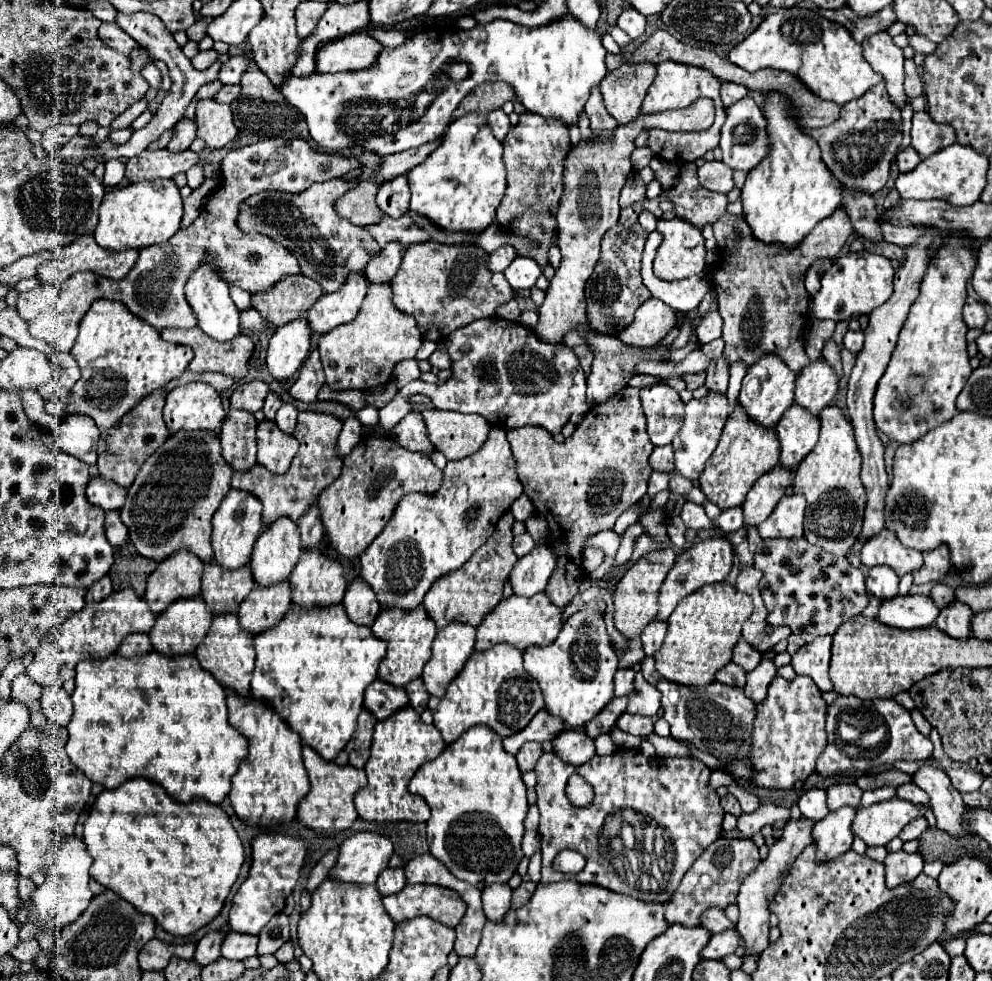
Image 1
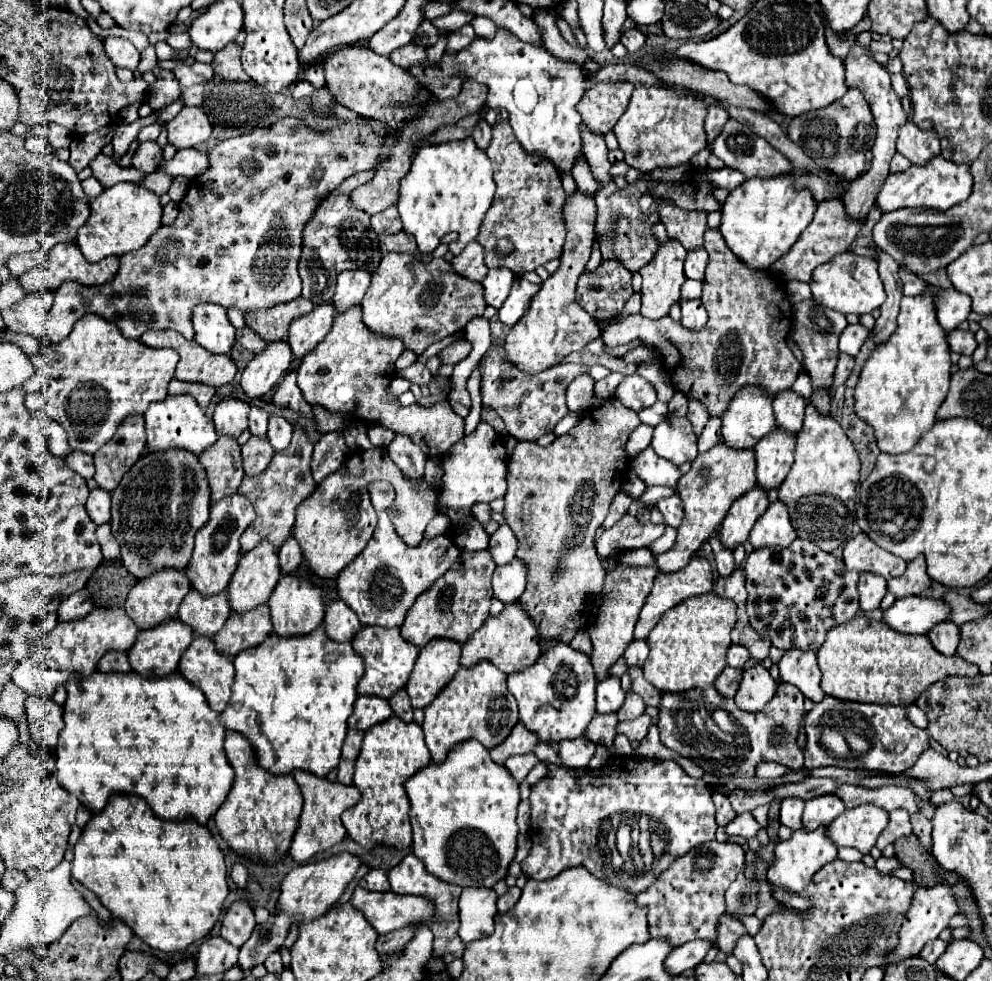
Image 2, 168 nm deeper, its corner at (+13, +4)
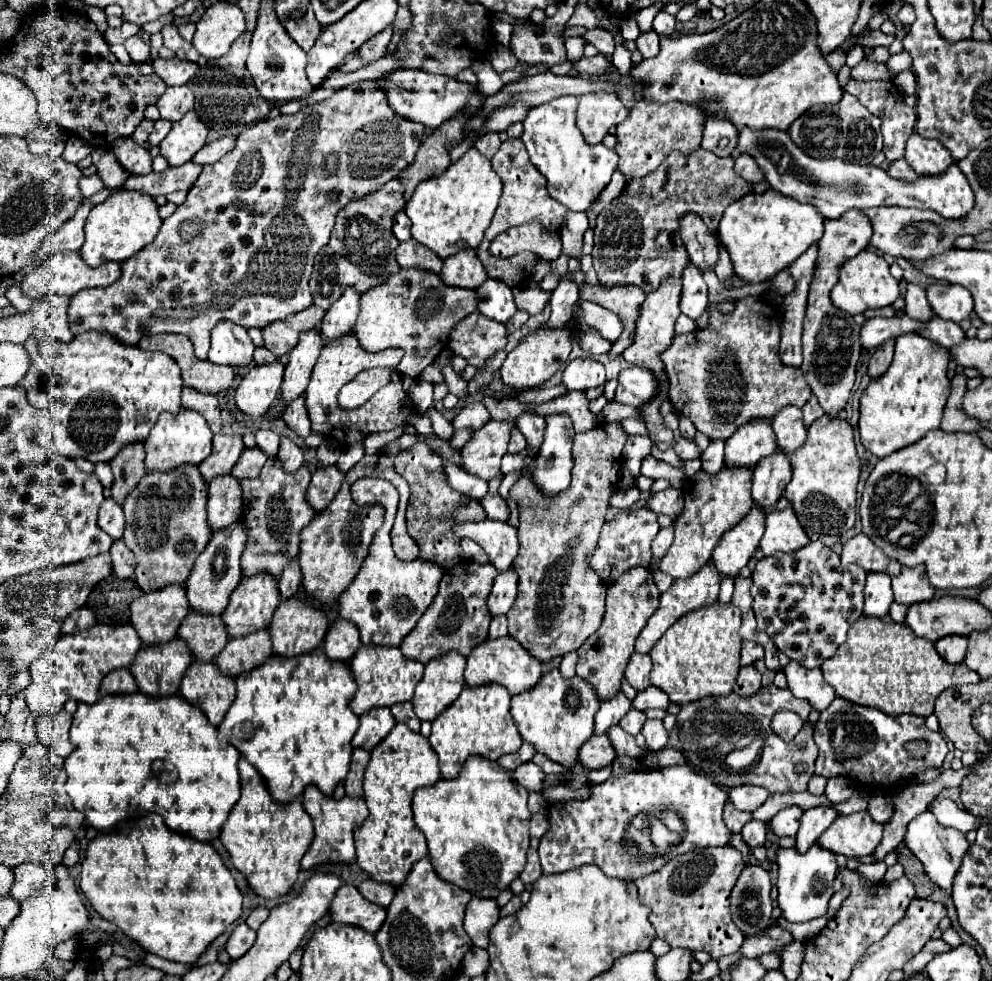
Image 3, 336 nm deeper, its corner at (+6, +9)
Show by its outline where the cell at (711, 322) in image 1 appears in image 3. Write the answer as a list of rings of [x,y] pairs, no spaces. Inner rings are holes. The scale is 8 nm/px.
[[[690,260],[684,268],[684,274],[682,274],[680,308],[686,316],[690,316],[692,320],[698,320],[706,312],[706,306],[708,306],[708,288],[702,280],[700,270]]]

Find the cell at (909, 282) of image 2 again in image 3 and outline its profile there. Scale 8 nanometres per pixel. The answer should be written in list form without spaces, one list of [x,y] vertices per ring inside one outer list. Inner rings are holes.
[[[934,282],[934,284],[926,286],[926,298],[928,298],[934,314],[940,316],[942,320],[962,322],[974,310],[972,294],[958,284]]]

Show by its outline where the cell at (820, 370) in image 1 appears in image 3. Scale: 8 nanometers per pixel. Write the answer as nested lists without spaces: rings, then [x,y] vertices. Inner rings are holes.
[[[784,406],[772,418],[772,428],[778,448],[786,454],[792,454],[806,440],[806,426],[802,422],[802,410],[798,406]]]

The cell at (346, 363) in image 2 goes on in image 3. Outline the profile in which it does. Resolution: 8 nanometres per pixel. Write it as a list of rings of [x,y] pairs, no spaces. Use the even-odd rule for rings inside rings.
[[[348,332],[340,336],[340,340],[332,340],[326,344],[322,350],[312,376],[310,384],[306,388],[306,408],[312,420],[312,430],[318,430],[326,436],[336,438],[342,446],[350,446],[354,442],[362,442],[368,434],[374,432],[384,432],[384,430],[394,430],[396,426],[402,426],[408,422],[408,418],[414,414],[414,404],[410,402],[408,394],[402,390],[402,378],[394,372],[392,382],[388,382],[384,388],[380,388],[366,404],[354,410],[344,410],[338,406],[338,392],[344,384],[348,384],[358,372],[376,368],[376,366],[388,366],[394,370],[402,360],[402,352],[398,348],[388,348],[382,352],[368,352],[360,346],[358,338],[354,332]]]

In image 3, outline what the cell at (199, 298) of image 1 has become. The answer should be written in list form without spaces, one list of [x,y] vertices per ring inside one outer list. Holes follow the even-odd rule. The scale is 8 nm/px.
[[[220,320],[212,328],[212,346],[208,352],[208,360],[214,364],[244,366],[252,362],[254,348],[256,346],[252,344],[244,326],[230,320]]]

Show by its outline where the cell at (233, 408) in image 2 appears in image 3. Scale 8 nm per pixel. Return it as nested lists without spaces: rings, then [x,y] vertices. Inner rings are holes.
[[[214,434],[212,444],[214,444],[212,454],[208,456],[208,460],[200,464],[200,472],[206,482],[212,480],[214,476],[230,472],[244,450],[244,442],[240,434]]]

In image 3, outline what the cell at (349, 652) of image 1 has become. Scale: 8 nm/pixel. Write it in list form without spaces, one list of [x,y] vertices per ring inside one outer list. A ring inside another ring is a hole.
[[[322,646],[314,648],[312,652],[304,652],[304,654],[300,654],[300,656],[292,656],[292,658],[272,654],[272,656],[266,658],[264,664],[260,664],[260,666],[256,666],[256,668],[244,672],[244,674],[240,674],[240,676],[236,678],[236,700],[234,700],[234,704],[230,706],[228,714],[224,716],[222,724],[218,726],[218,728],[220,728],[220,736],[226,738],[232,746],[236,746],[236,748],[240,750],[240,754],[244,754],[244,756],[248,758],[248,762],[258,768],[258,772],[264,776],[264,780],[266,780],[266,784],[268,784],[268,790],[272,792],[274,800],[278,800],[278,802],[288,802],[288,800],[300,796],[308,784],[316,784],[324,794],[332,794],[334,788],[336,788],[336,784],[340,784],[340,782],[344,780],[346,772],[348,772],[348,764],[350,764],[350,758],[352,758],[352,744],[350,744],[350,742],[352,742],[352,736],[354,736],[354,732],[356,732],[356,728],[358,728],[358,724],[360,724],[358,716],[356,716],[356,714],[352,712],[352,708],[350,708],[350,700],[352,700],[352,696],[356,694],[356,688],[358,688],[358,684],[356,684],[356,678],[354,678],[354,672],[352,672],[350,664],[348,664],[348,662],[342,662],[342,660],[332,662],[332,660],[324,654],[324,648],[322,648]]]

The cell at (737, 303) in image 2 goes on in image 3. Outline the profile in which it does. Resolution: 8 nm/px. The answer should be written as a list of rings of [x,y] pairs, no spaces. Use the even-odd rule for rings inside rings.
[[[748,296],[734,300],[734,310],[730,314],[720,312],[722,302],[710,306],[708,328],[692,330],[688,334],[674,334],[672,344],[660,354],[666,376],[668,376],[668,394],[674,408],[688,416],[696,430],[704,432],[710,440],[720,438],[728,440],[732,432],[752,420],[752,418],[772,418],[780,408],[794,404],[804,406],[812,390],[798,366],[786,366],[780,360],[780,308],[766,302],[762,296]]]

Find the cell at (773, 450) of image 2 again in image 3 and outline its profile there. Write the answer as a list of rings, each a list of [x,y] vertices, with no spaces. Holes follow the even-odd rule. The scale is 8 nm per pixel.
[[[776,450],[772,456],[760,460],[760,464],[754,466],[752,476],[754,504],[764,510],[770,510],[770,506],[774,506],[778,498],[784,494],[784,488],[790,478],[792,478],[790,456],[784,454],[782,450]]]

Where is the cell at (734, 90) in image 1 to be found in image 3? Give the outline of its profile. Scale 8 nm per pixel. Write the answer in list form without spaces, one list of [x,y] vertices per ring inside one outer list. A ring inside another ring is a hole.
[[[710,118],[704,128],[702,148],[714,152],[716,156],[730,156],[736,148],[738,130],[730,120],[724,118]]]

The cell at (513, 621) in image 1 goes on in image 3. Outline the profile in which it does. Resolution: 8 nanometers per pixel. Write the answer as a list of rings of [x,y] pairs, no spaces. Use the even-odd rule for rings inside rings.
[[[502,636],[502,638],[486,638],[484,642],[480,642],[468,656],[468,666],[466,666],[466,684],[470,686],[478,686],[478,684],[488,684],[488,682],[498,682],[504,684],[508,688],[508,692],[520,694],[526,692],[528,688],[532,688],[540,676],[542,676],[542,662],[532,656],[518,640],[514,640],[512,636]]]

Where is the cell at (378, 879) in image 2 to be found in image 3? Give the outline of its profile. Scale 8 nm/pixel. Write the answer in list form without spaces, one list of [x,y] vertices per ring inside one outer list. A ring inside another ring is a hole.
[[[366,878],[358,888],[360,888],[364,898],[368,898],[368,900],[380,904],[380,906],[388,906],[392,902],[392,898],[394,898],[394,886],[386,884],[386,882]]]

